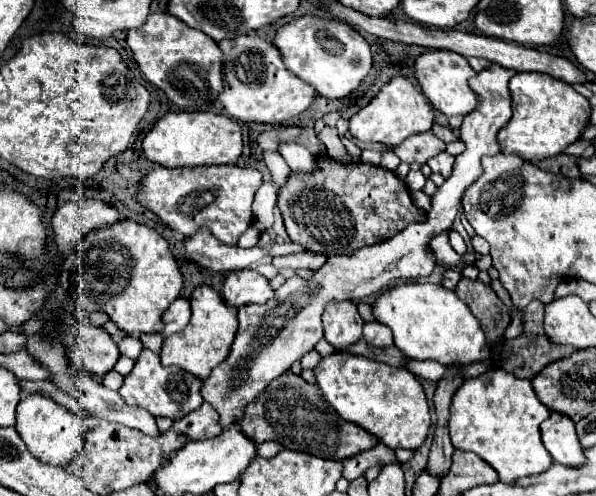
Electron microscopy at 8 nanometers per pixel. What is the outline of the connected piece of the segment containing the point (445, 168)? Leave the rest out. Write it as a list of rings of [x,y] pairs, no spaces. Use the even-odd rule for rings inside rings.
[[[442,152],[442,154],[434,156],[434,158],[430,158],[426,164],[432,168],[432,172],[438,172],[438,174],[442,174],[444,178],[448,178],[448,176],[452,174],[454,156],[450,156],[448,152]]]

